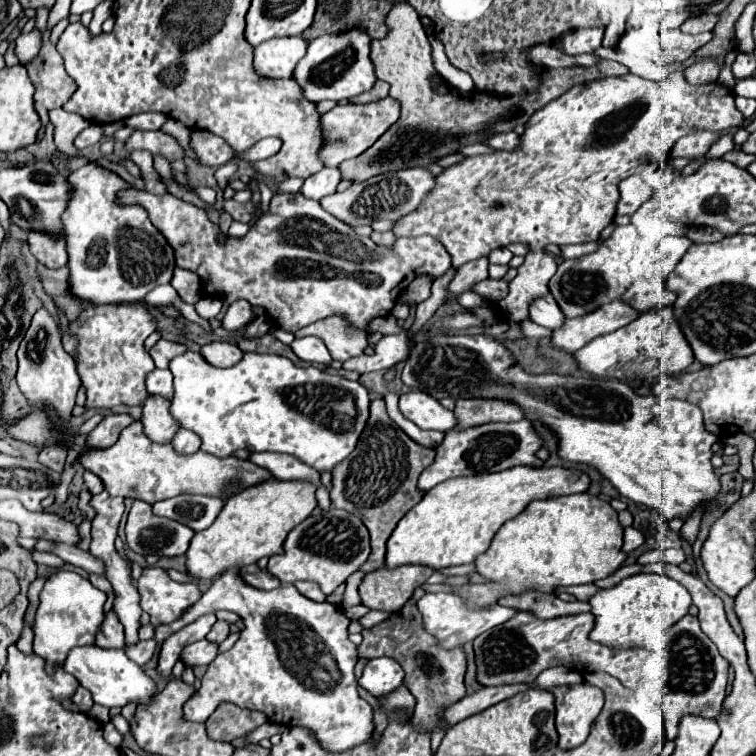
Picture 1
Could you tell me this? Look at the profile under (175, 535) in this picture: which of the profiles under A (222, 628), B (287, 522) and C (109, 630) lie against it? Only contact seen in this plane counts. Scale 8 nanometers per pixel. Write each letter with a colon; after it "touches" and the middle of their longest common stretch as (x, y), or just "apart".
A: apart
B: touches (189, 542)
C: apart

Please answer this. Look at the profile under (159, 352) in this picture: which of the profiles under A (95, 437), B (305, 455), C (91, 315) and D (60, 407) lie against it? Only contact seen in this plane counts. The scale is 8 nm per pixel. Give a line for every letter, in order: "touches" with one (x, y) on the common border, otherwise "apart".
A: apart
B: touches (176, 356)
C: touches (151, 358)
D: apart

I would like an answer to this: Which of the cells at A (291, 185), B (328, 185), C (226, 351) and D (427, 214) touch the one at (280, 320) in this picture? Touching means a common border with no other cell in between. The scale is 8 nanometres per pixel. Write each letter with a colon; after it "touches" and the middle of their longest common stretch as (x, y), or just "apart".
A: touches (288, 193)
B: touches (308, 198)
C: apart
D: touches (434, 238)

